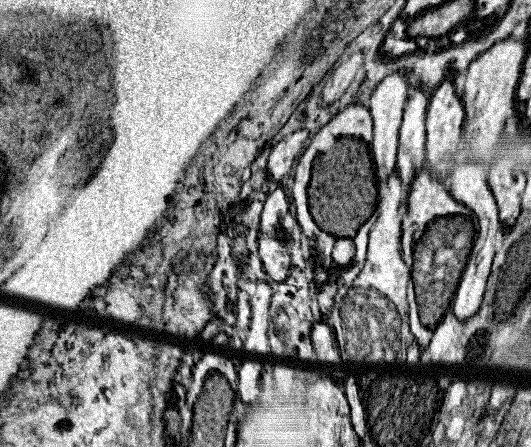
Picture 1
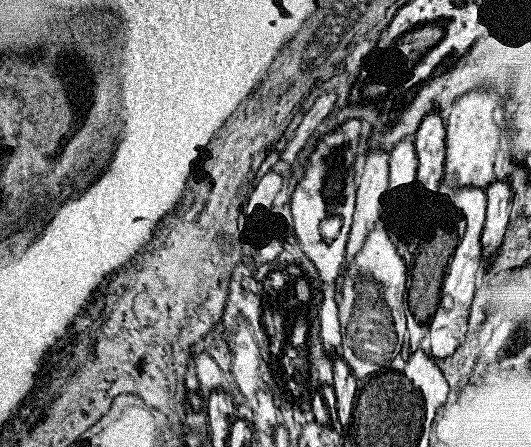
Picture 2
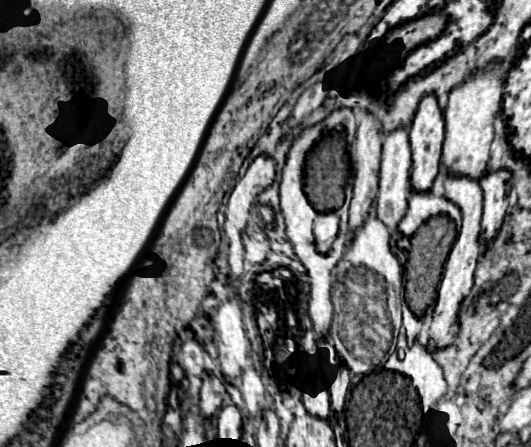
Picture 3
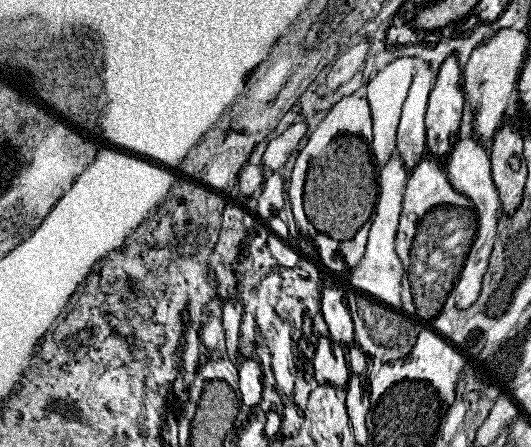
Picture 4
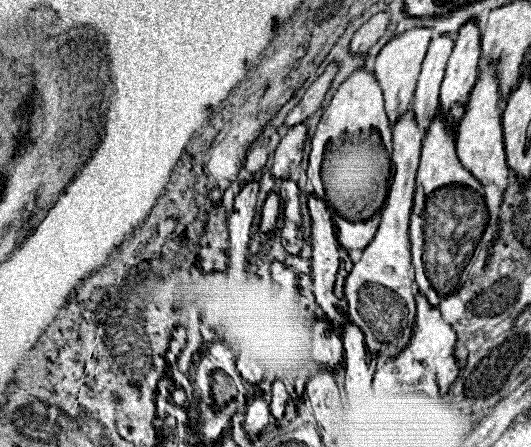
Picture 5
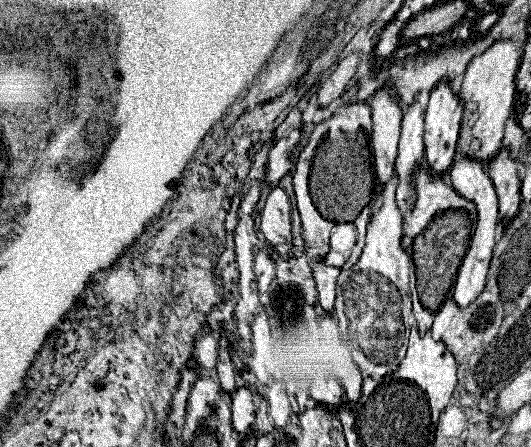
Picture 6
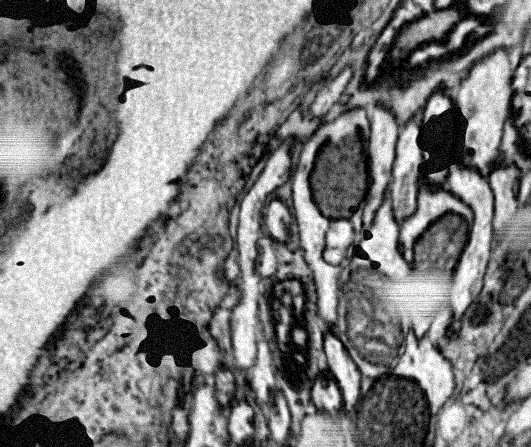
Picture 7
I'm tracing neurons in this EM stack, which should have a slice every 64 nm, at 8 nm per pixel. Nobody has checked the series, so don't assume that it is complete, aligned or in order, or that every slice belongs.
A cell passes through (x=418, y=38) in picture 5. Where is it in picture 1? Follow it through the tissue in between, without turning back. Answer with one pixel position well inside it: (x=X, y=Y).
(x=387, y=102)

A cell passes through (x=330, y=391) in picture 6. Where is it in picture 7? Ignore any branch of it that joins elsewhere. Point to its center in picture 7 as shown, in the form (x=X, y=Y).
(x=327, y=396)

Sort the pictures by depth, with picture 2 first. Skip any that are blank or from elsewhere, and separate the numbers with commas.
2, 3, 7, 6, 1, 4, 5

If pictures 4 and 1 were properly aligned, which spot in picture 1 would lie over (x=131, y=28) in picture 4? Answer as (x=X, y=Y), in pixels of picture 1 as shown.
(x=139, y=24)

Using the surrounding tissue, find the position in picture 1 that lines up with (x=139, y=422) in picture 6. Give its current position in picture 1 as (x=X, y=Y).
(x=143, y=403)

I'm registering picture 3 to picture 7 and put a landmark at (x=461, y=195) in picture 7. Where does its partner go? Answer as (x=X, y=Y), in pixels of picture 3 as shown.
(x=453, y=192)

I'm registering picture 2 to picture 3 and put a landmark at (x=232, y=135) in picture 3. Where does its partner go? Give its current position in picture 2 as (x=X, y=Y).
(x=245, y=140)

